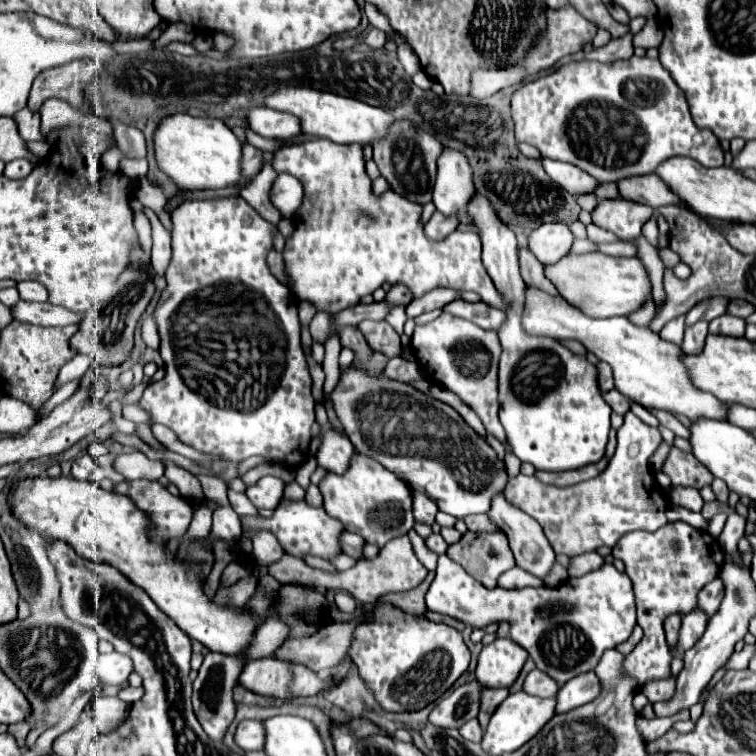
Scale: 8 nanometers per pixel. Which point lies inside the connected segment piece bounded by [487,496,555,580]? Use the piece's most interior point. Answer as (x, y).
(531, 549)

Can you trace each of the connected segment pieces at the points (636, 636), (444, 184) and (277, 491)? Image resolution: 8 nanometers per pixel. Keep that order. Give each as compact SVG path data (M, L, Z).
M635 626L633 634L631 634L631 636L629 636L625 642L621 642L621 644L617 646L617 650L619 650L621 654L625 654L625 656L627 656L627 654L629 654L629 652L631 652L631 650L637 646L637 642L641 640L641 636L643 636L643 630L641 630L639 626Z
M445 148L437 164L439 172L433 188L433 204L445 216L455 216L461 224L473 224L467 204L473 200L475 188L467 158L461 152Z
M265 476L257 484L249 486L245 490L245 494L253 502L255 508L259 508L259 510L263 510L263 508L273 510L279 504L279 500L283 498L283 488L285 488L285 484L279 478Z

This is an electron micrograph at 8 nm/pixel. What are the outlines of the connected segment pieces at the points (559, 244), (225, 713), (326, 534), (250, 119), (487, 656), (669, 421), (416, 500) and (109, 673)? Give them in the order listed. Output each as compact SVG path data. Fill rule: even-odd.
M559 222L541 224L527 236L529 250L543 266L549 266L561 260L569 252L571 244L573 244L571 230Z
M209 652L205 656L201 668L199 668L199 676L193 682L193 710L195 710L195 716L197 716L199 724L203 726L203 730L207 732L207 736L213 738L213 740L221 740L225 730L229 728L229 724L235 718L233 686L237 684L239 672L241 672L241 660L237 660L235 656Z
M281 500L281 504L275 508L271 518L241 518L241 524L243 524L243 536L247 538L249 538L249 532L245 530L245 526L271 530L277 536L279 544L285 548L285 552L297 558L303 558L305 554L313 554L327 560L341 552L339 548L339 534L343 532L341 522L327 516L325 508L315 508L305 500Z
M267 106L249 108L247 110L247 126L257 132L263 138L273 140L289 140L295 136L301 136L301 122L297 116L293 118L289 112L279 112Z
M497 638L483 646L475 676L485 688L509 688L517 680L527 656L529 654L519 644L513 644L513 640Z
M653 410L653 414L659 418L659 422L661 422L661 426L665 426L665 428L669 428L675 436L681 436L681 438L685 438L685 440L689 440L689 436L691 436L691 432L689 432L689 428L685 428L673 414L669 414L669 412L655 412Z
M413 492L413 514L415 520L433 524L437 514L437 504L433 504L433 500L429 500L429 496L425 496L423 492Z
M109 652L101 654L97 662L97 674L101 684L117 684L123 686L127 684L127 676L133 670L133 662L129 656L123 656L119 652Z

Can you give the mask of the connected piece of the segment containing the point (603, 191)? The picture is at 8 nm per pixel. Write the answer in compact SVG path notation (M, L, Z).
M601 184L597 188L597 196L599 198L609 198L609 200L619 200L621 198L617 184Z

